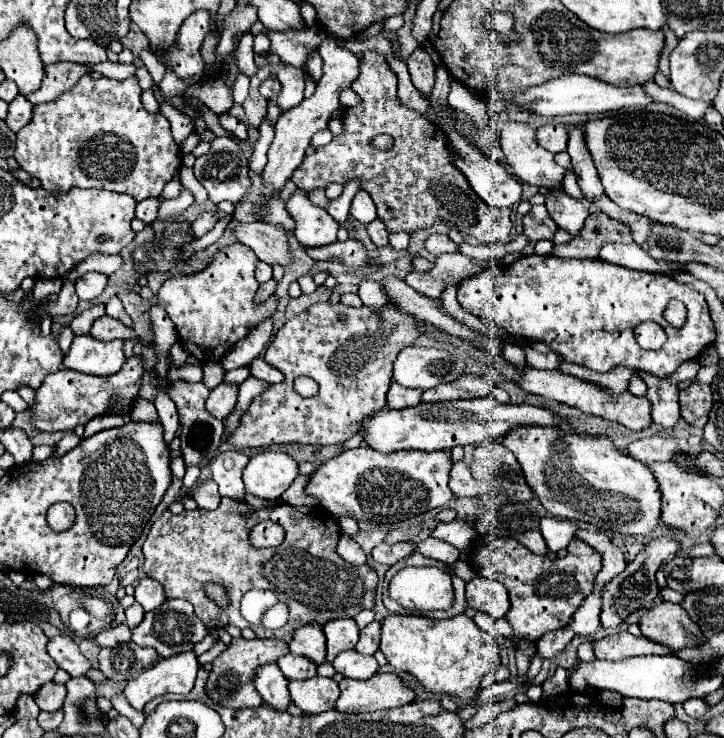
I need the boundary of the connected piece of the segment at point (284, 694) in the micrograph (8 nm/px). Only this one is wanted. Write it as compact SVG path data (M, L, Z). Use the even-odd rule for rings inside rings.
M264 665L258 669L256 689L264 703L268 703L274 709L286 711L292 703L288 695L288 679L282 675L278 665Z

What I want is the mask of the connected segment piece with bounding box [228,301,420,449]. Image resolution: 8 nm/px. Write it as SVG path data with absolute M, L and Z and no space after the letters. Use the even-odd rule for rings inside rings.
M326 301L326 303L316 303L308 311L292 317L280 327L280 331L276 333L274 341L268 345L266 355L264 355L266 363L270 363L272 367L284 373L284 381L278 385L270 385L270 389L266 389L260 397L252 401L252 405L242 417L240 427L236 429L236 433L228 437L228 443L236 449L246 449L246 447L258 449L258 447L268 447L276 443L302 443L302 445L304 443L318 443L318 445L344 443L346 439L356 435L356 431L360 429L360 423L366 417L386 407L386 393L392 379L392 363L404 347L412 345L420 337L420 331L416 331L416 323L418 321L414 319L414 315L400 311L390 301L380 311L372 311L366 305L352 307L344 303ZM340 315L346 315L348 321L342 323L338 319ZM300 375L308 375L316 379L316 383L320 385L320 391L314 397L302 397L294 391L292 381Z

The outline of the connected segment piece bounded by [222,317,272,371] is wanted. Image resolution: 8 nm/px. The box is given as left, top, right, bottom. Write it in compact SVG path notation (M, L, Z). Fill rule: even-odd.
M272 317L264 319L262 323L258 323L242 341L238 341L224 357L222 357L222 365L226 371L242 367L242 365L250 365L252 359L256 355L260 355L268 343L272 335Z

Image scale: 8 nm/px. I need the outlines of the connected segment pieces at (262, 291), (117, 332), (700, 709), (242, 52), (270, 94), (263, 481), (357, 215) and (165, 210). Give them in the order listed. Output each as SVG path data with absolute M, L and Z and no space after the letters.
M274 279L262 283L262 285L258 287L258 293L256 293L256 297L254 297L254 303L264 303L268 297L272 297L274 291L276 291L276 281L274 281Z
M98 317L92 327L90 327L90 335L94 339L100 339L100 341L114 341L114 339L133 339L134 341L141 342L141 338L134 333L134 329L128 329L126 325L122 325L118 319L114 317Z
M686 699L686 701L682 703L682 707L684 707L684 711L686 711L690 717L694 717L694 719L702 719L704 713L708 711L708 705L704 703L704 699Z
M246 33L244 39L240 41L238 49L234 51L234 63L236 63L238 71L244 73L244 75L248 75L248 77L256 73L256 63L254 63L254 49L252 49L252 43L254 43L252 33Z
M270 77L266 79L262 85L260 85L260 93L266 97L266 99L276 99L276 95L280 93L280 81L276 77Z
M262 451L244 469L244 485L252 495L278 501L298 477L298 463L280 451Z
M358 191L350 203L350 217L369 224L377 218L376 206L366 191Z
M182 189L180 195L178 195L176 199L172 199L172 201L164 201L164 203L160 205L158 219L166 221L166 219L170 219L170 217L178 217L178 215L182 215L192 203L194 203L192 193L188 193L188 189Z

